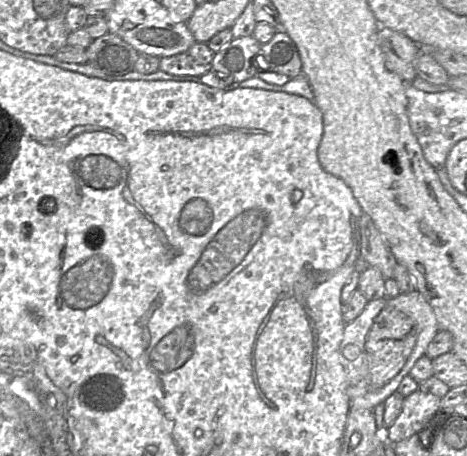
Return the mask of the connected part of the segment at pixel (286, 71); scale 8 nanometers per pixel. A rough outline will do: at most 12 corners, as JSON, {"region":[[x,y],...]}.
{"region":[[279,29],[259,53],[257,77],[285,85],[302,76],[298,50]]}

